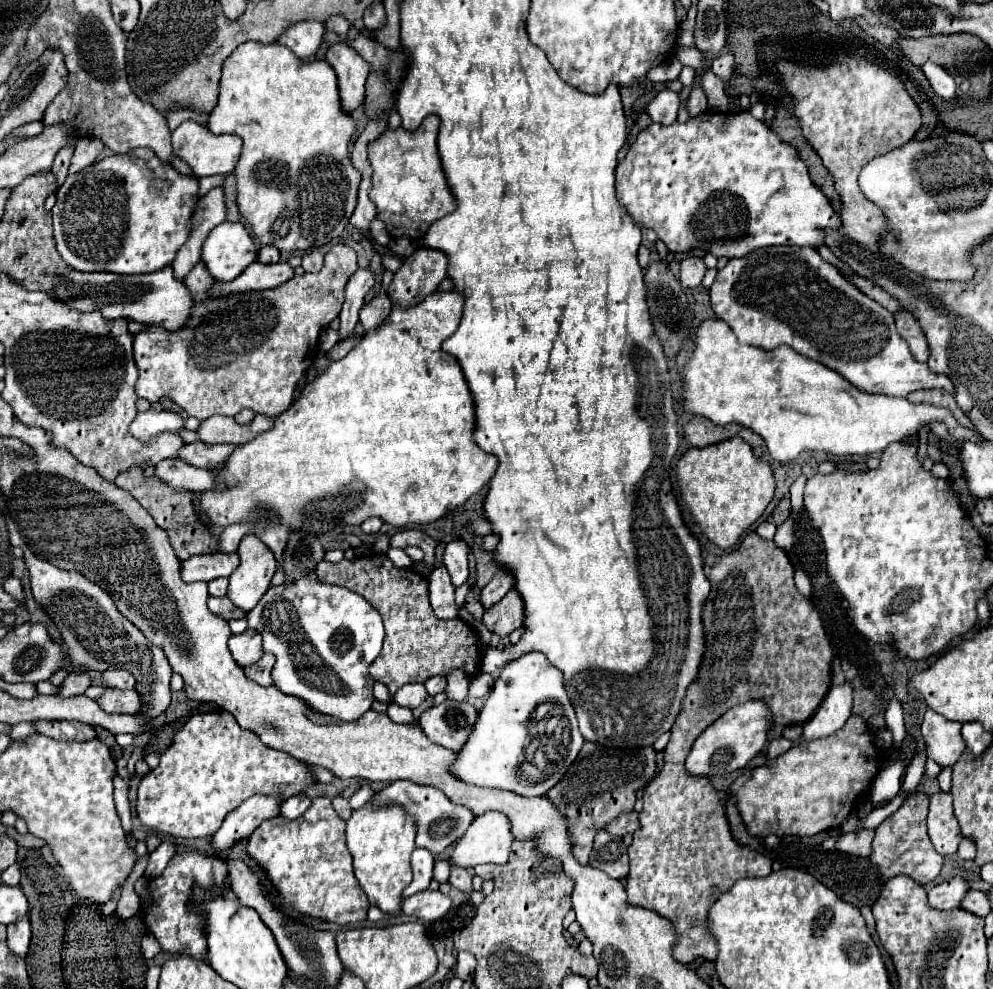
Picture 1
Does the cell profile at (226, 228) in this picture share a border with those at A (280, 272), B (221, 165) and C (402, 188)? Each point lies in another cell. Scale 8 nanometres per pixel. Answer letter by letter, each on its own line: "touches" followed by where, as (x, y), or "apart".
A: touches (236, 276)
B: apart
C: apart

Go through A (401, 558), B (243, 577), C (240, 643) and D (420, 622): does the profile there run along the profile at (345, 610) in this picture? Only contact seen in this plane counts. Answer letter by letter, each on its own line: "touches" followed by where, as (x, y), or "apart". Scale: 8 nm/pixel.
A: apart
B: touches (259, 599)
C: touches (260, 635)
D: touches (368, 603)

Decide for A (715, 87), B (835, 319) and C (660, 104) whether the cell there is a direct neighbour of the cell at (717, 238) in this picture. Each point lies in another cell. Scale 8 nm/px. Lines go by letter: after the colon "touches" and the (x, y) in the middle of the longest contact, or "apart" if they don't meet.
A: touches (719, 111)
B: touches (772, 246)
C: touches (663, 123)

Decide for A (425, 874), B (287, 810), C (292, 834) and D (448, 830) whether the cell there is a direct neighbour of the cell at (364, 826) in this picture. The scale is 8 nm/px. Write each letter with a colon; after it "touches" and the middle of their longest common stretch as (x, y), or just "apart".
A: touches (411, 872)
B: apart
C: touches (353, 867)
D: touches (404, 813)

